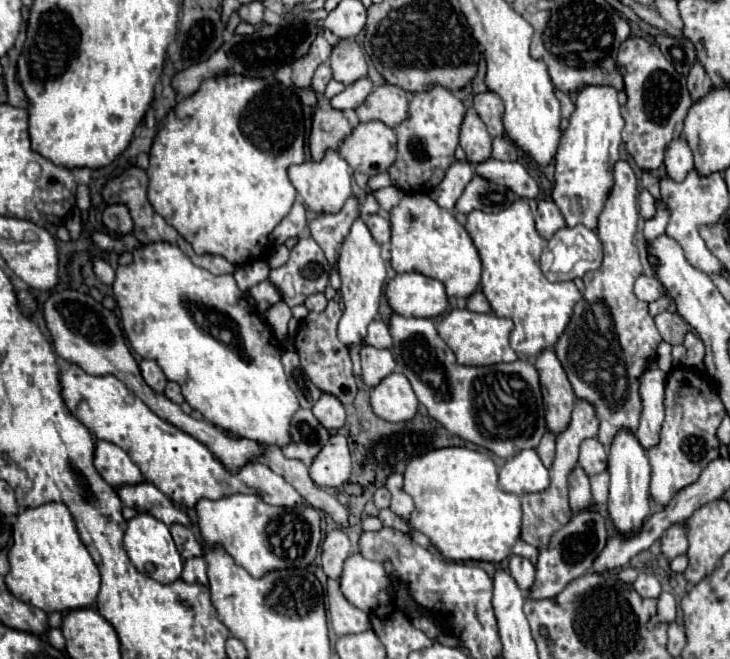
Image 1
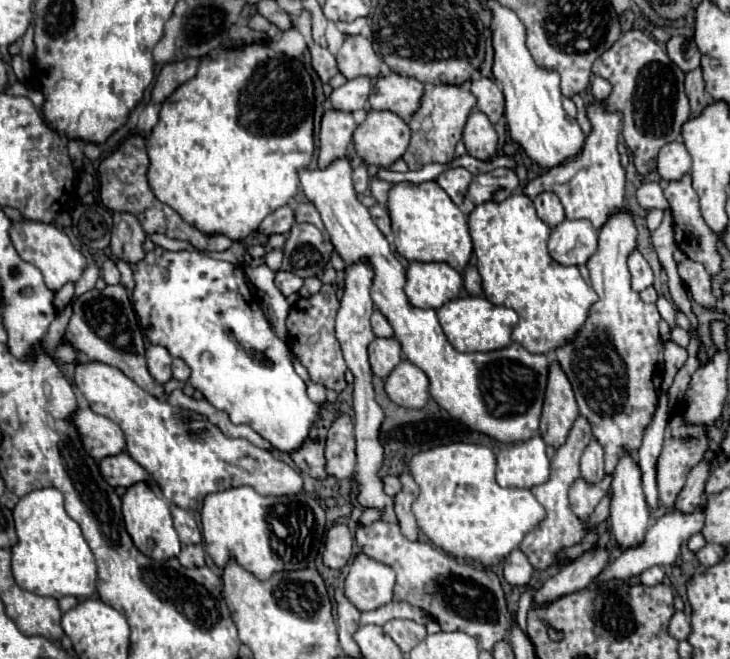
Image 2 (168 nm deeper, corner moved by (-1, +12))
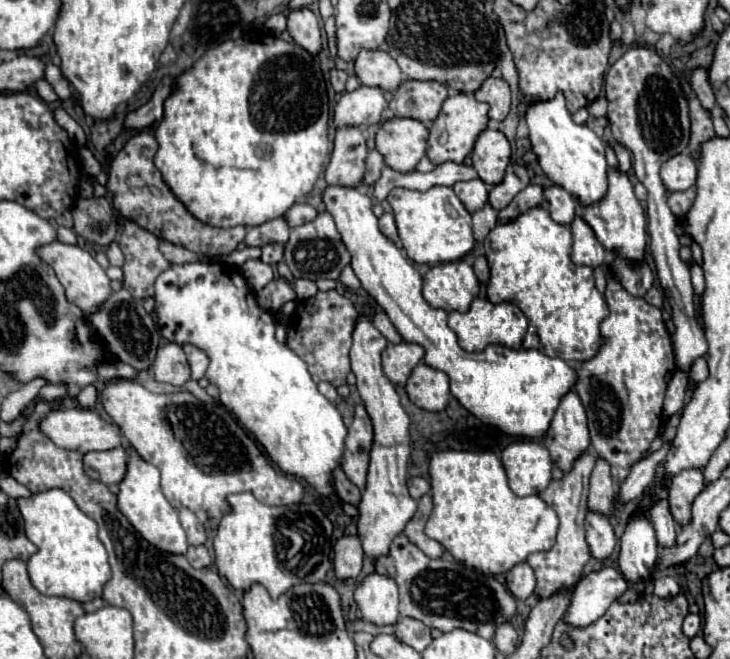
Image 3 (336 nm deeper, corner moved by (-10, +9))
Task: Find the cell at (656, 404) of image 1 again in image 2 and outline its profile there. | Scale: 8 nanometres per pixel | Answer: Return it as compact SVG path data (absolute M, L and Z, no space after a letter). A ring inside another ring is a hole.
M661 390L657 412L653 412L653 420L649 422L649 428L645 428L643 444L637 452L639 466L643 470L643 490L647 496L647 504L651 508L657 506L657 486L655 486L655 464L657 456L663 446L663 432L669 420L669 394Z

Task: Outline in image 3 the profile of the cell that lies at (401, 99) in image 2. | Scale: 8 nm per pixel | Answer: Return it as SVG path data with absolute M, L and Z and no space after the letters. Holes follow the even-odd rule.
M404 81L390 101L396 117L434 121L440 113L448 89L438 81Z

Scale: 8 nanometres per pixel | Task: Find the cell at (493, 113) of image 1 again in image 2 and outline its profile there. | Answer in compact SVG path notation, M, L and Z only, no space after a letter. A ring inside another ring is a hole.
M477 78L471 82L471 92L477 98L477 110L487 114L491 124L497 124L505 112L505 98L499 84L491 78Z

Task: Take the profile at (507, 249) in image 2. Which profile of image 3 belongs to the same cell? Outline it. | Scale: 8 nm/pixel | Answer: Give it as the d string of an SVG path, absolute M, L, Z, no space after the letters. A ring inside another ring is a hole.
M534 207L516 221L496 225L484 245L490 265L488 299L510 301L528 317L524 349L538 349L572 363L592 359L602 345L600 323L608 315L608 305L594 287L592 267L578 267L570 261L570 227L554 223L546 209Z

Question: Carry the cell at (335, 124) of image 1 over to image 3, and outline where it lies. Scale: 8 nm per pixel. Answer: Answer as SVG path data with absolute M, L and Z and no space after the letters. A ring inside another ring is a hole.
M360 127L338 129L334 151L326 167L326 183L340 187L358 187L364 177L366 153L366 139Z

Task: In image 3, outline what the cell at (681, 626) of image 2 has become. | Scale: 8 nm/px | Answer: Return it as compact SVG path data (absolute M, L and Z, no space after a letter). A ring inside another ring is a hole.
M690 613L690 615L684 619L684 633L692 639L694 635L698 635L698 631L700 631L700 617Z

